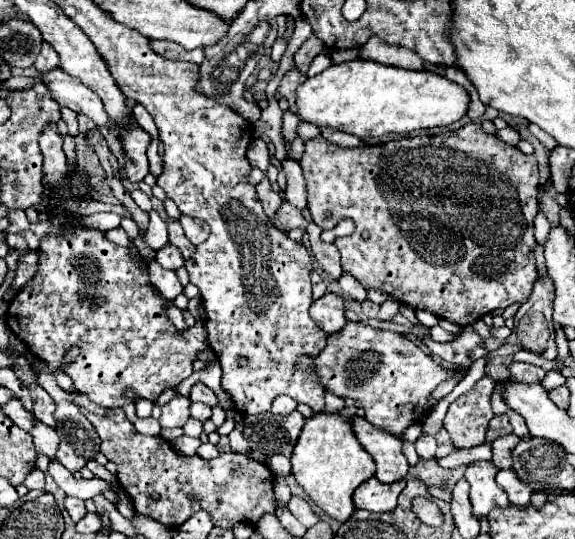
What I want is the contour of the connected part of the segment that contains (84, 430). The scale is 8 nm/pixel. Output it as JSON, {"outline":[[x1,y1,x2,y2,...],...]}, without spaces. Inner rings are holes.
{"outline":[[40,362,40,376,38,376,38,384,52,396,54,404,56,404,56,432,60,436,60,446,56,452,56,460,68,468,72,474,78,472,80,468,86,466,88,460,94,460,94,456,100,452,100,438,94,430,94,426,90,424,88,418,84,418,84,414,80,412,80,408,74,404,72,396,68,392,64,392,56,382,54,376,48,374,48,368,44,366,44,362]]}

